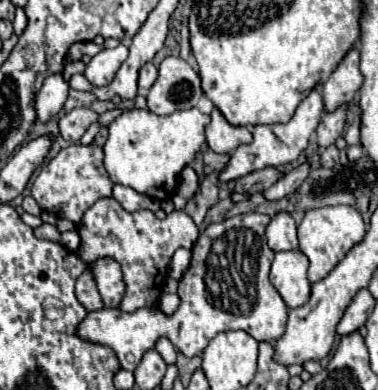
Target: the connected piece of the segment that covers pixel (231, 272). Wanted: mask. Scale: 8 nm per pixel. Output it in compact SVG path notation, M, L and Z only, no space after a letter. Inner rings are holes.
M249 212L207 226L193 246L191 266L179 280L181 304L173 316L161 310L141 308L133 314L123 310L95 310L77 326L79 338L109 346L121 368L135 370L147 350L161 336L167 336L185 356L199 356L215 334L223 330L245 330L259 342L275 342L283 336L287 322L287 306L275 286L269 282L269 266L273 250L267 246L265 226L269 216Z

